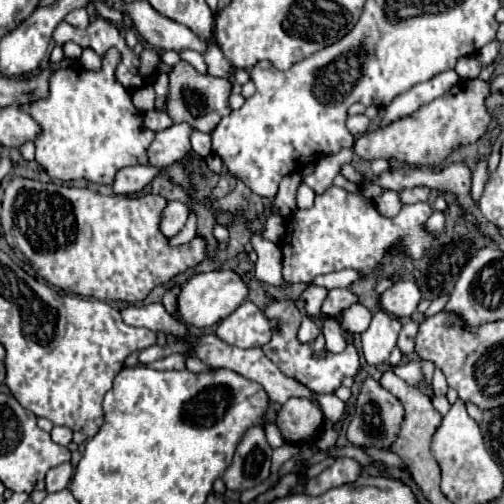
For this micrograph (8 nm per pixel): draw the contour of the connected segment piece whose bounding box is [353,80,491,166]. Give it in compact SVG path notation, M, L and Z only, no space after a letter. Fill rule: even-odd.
M459 80L459 84L455 84L449 94L421 106L411 116L359 136L353 150L363 160L383 158L383 160L399 160L409 166L437 166L451 154L453 148L477 142L485 134L491 118L483 104L487 94L489 94L487 82Z

